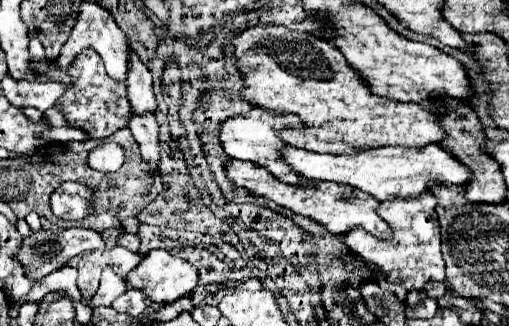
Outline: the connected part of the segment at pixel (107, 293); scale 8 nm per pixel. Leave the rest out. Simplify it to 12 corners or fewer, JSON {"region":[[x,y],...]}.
{"region":[[111,268],[101,278],[93,308],[111,306],[127,284]]}

